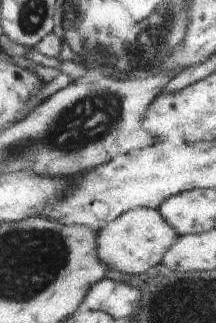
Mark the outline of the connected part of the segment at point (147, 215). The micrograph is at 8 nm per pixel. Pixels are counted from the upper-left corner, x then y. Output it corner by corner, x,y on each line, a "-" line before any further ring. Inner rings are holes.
159,208
131,209
98,231
98,257
108,269
125,274
142,274
162,262
162,256
172,248
178,237

